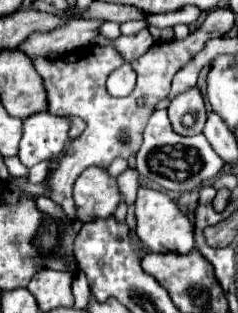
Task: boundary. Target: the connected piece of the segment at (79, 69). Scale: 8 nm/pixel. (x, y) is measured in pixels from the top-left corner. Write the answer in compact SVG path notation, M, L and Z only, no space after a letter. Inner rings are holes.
M88 45L86 49L78 49L74 53L66 53L58 59L34 59L34 67L44 79L44 87L48 93L48 111L54 115L78 115L86 121L86 131L70 143L70 149L60 159L60 167L54 171L50 179L50 193L48 197L56 201L64 213L74 219L74 201L70 197L74 181L86 171L88 167L108 169L116 157L128 159L138 153L142 145L142 133L150 113L154 113L158 101L146 101L144 107L136 107L136 101L118 101L116 97L106 93L106 79L108 75L124 63L120 53L114 47L100 47ZM108 127L112 129L112 137L108 137ZM120 133L132 133L128 145L120 141Z

